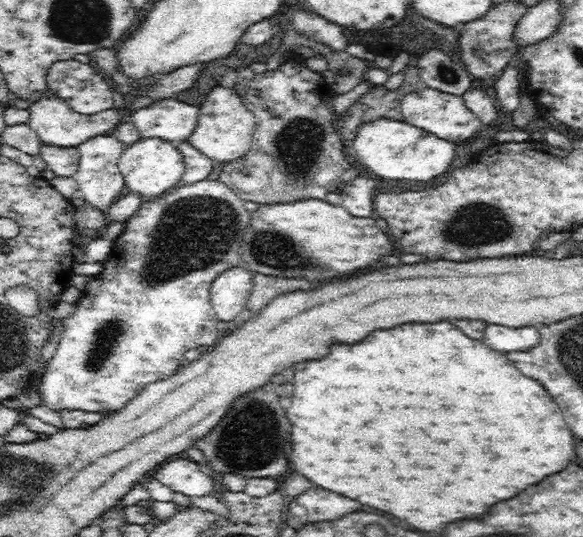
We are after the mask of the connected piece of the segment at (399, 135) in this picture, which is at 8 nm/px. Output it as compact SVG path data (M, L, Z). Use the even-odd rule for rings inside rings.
M375 119L361 123L359 131L353 139L353 148L357 158L367 165L371 173L387 179L413 179L413 181L429 181L445 173L455 157L457 145L437 137L402 119Z

